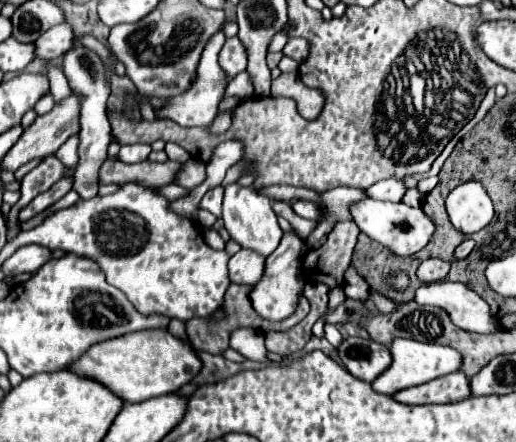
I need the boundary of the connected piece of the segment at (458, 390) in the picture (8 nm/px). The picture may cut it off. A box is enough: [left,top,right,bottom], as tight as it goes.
[393,371,471,405]

